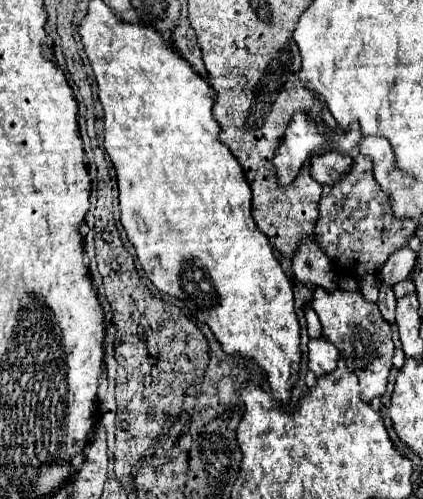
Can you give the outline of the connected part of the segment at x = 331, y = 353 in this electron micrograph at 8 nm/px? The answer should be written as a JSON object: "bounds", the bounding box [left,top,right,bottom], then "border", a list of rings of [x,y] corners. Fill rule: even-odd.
{"bounds":[308,335,340,377],"border":[[[322,335],[316,339],[310,339],[308,343],[308,367],[316,377],[336,369],[338,355],[340,355],[338,349],[330,341],[324,341]]]}

